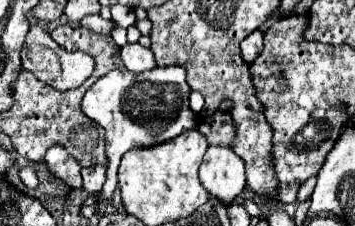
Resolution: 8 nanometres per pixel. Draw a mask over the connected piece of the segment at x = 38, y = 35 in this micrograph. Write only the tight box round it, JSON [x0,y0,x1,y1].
[21,23,95,91]

